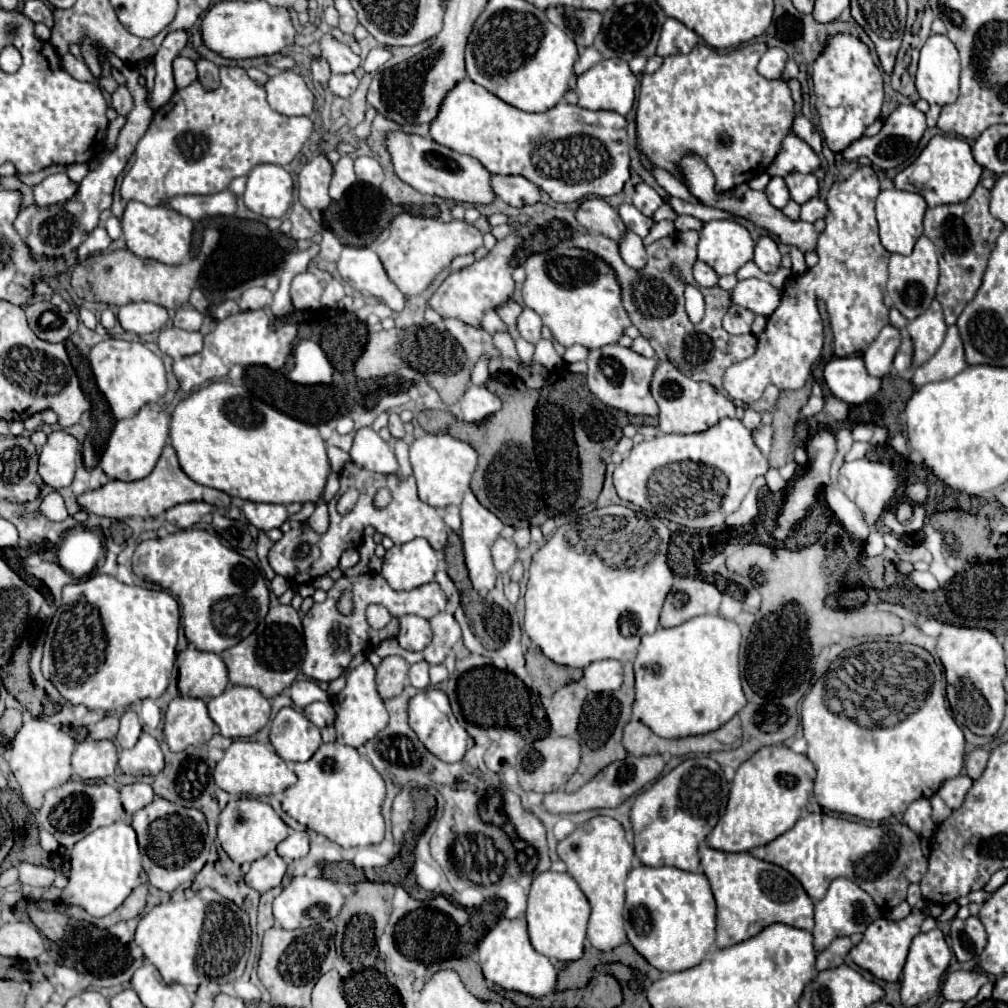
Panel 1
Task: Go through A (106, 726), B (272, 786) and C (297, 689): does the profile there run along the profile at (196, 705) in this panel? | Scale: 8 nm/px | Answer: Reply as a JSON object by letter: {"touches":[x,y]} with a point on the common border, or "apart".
{"A":"apart","B":{"touches":[221,758]},"C":"apart"}

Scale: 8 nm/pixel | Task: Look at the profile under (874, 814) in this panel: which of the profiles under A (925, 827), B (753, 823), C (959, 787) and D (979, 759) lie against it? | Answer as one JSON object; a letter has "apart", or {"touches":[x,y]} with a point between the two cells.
{"A":{"touches":[913,801]},"B":{"touches":[815,774]},"C":{"touches":[947,779]},"D":{"touches":[964,761]}}

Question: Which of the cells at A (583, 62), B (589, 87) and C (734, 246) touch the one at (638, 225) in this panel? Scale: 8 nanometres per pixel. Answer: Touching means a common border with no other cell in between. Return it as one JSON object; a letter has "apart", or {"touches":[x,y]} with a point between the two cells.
{"A":"apart","B":"apart","C":"apart"}

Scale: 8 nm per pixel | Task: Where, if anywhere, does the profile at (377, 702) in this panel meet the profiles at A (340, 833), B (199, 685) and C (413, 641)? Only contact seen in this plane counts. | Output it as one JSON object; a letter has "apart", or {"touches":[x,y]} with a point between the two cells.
{"A":{"touches":[343,744]},"B":"apart","C":"apart"}

